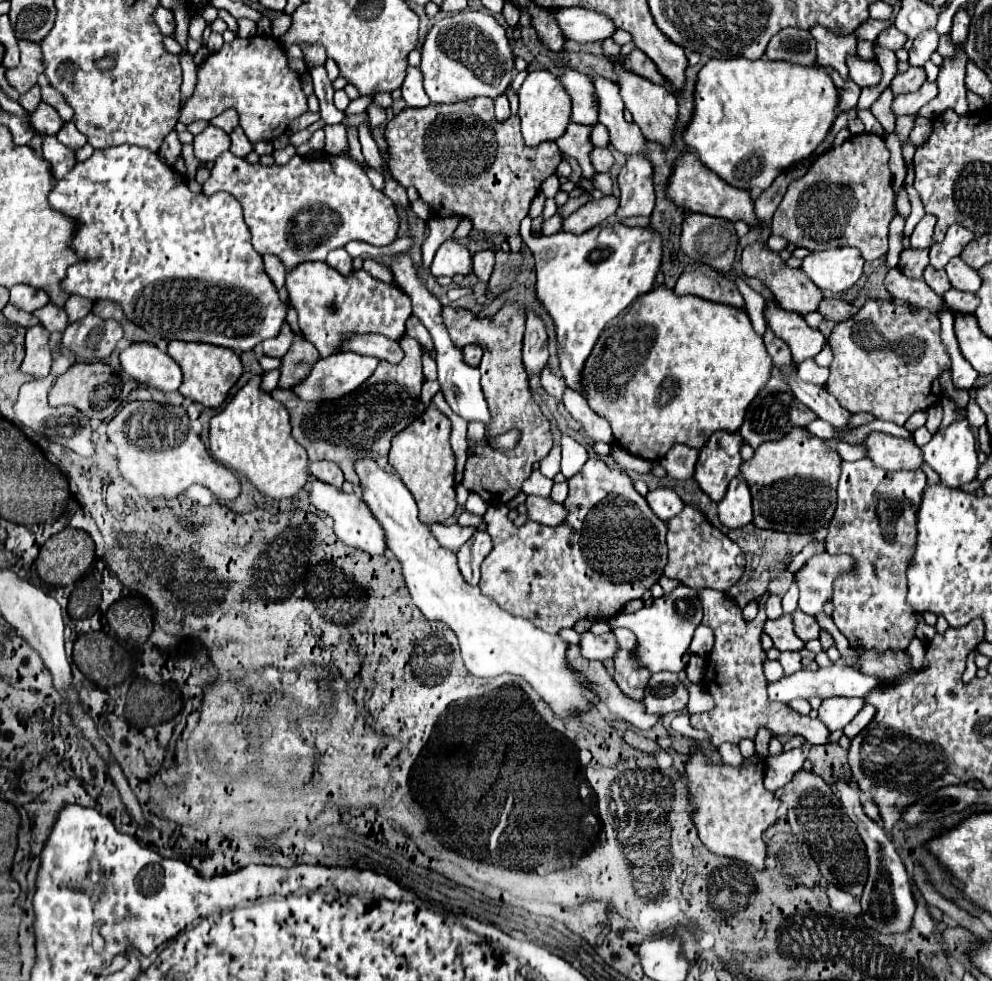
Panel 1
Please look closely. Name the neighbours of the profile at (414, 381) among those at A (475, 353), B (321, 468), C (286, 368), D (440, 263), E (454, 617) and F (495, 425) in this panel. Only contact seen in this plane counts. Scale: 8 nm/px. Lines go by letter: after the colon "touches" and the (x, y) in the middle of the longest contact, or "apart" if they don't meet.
A: apart
B: touches (334, 463)
C: touches (284, 388)
D: apart
E: touches (356, 470)
F: apart

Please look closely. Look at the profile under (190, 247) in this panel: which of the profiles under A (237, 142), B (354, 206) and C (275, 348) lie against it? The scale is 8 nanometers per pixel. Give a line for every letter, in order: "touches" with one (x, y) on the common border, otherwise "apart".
A: apart
B: touches (242, 215)
C: touches (274, 336)

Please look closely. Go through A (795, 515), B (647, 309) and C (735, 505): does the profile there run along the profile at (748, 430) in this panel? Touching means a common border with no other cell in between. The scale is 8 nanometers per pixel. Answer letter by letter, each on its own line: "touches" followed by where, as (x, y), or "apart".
A: touches (781, 437)
B: touches (753, 399)
C: apart

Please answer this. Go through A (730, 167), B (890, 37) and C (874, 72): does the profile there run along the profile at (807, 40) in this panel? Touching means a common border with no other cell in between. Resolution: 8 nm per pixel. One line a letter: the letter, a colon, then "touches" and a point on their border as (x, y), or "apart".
A: touches (789, 61)
B: apart
C: apart

